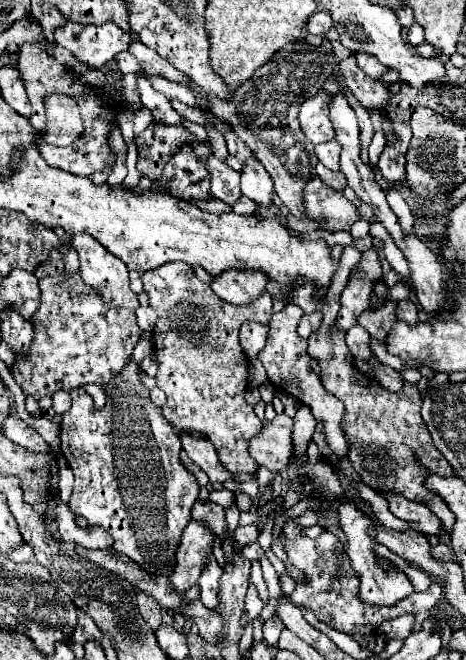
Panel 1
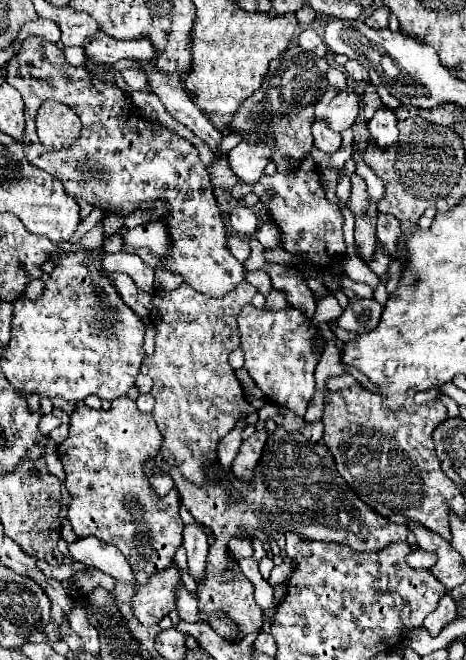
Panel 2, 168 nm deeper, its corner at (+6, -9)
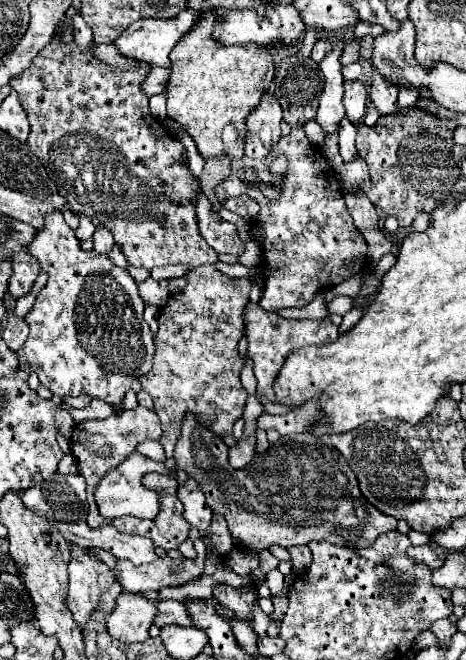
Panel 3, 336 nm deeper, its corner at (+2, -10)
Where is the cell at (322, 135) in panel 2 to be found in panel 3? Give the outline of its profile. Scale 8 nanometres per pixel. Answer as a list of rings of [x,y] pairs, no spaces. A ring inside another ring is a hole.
[[[343,41],[333,43],[333,51],[319,63],[323,75],[325,75],[325,89],[319,99],[319,111],[315,121],[321,125],[325,135],[339,133],[339,123],[345,117],[345,107],[341,103],[343,99],[343,75],[339,57],[343,53]]]

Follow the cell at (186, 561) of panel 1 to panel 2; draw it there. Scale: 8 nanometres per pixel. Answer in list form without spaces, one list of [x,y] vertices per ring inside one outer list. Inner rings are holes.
[[[173,564],[171,568],[153,574],[145,584],[135,588],[131,598],[131,608],[135,618],[143,626],[157,624],[163,616],[167,616],[175,608],[175,586],[181,584],[179,568]]]

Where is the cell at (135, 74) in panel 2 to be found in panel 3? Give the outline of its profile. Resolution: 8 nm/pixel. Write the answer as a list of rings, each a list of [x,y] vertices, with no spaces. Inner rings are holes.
[[[153,67],[149,71],[149,75],[141,81],[141,91],[151,97],[151,95],[157,95],[163,91],[163,85],[167,83],[169,79],[169,69],[163,69],[163,67]]]

